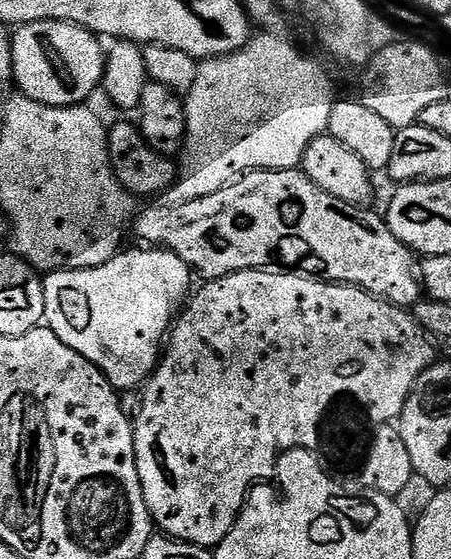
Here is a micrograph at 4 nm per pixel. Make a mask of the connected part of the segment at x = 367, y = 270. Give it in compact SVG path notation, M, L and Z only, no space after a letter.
M300 167L266 172L247 172L207 198L186 204L145 208L136 213L131 232L145 246L160 246L173 252L206 281L218 280L243 270L264 268L288 270L302 276L316 276L331 284L351 284L373 296L380 296L397 308L411 310L423 299L421 264L418 257L395 234L391 234L384 215L376 216L365 206L348 204L327 190L319 190Z

